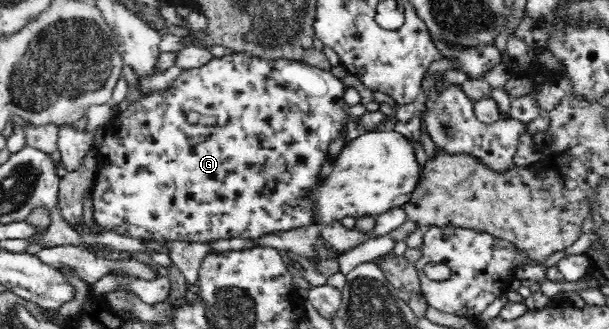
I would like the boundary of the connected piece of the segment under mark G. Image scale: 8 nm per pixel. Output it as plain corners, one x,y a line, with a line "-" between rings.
216,52
213,58
195,69
184,70
182,74
166,89
148,93
128,105
125,110
114,114
109,122
103,125
103,137
97,149
97,174
95,185
92,187
92,202
94,207
94,225
100,231
114,232
132,239
142,241
156,241
156,243
170,243
170,241
186,241
188,243
212,243
220,239
234,239
241,237
254,240
267,236
268,233
292,231
292,229
307,228
317,225
319,214
316,209
315,192
322,179
322,165
328,161
328,147
336,139
340,139
350,123
348,104
344,93
346,85
342,79
331,71
312,67
303,60
287,60
250,56
246,53
230,55

